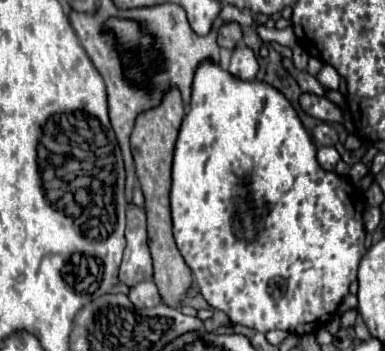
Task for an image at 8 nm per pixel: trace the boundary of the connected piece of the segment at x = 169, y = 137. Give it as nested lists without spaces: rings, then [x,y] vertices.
[[[173,89],[157,109],[151,109],[137,117],[133,135],[131,135],[131,151],[135,159],[137,179],[141,191],[145,195],[145,211],[147,211],[147,229],[149,229],[149,249],[155,267],[155,283],[159,287],[161,299],[169,307],[183,305],[187,291],[193,285],[193,275],[185,265],[173,233],[171,233],[171,209],[169,209],[169,191],[171,191],[171,165],[173,165],[173,151],[175,139],[179,135],[179,127],[185,117],[185,107],[177,89]]]

